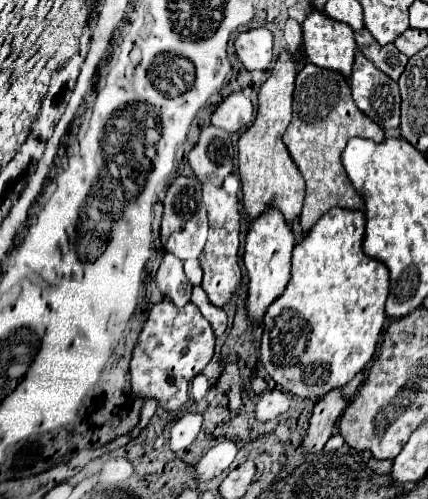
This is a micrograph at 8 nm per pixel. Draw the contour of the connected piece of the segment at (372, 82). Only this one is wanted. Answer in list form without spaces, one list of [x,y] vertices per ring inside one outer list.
[[[357,50],[355,56],[351,90],[357,108],[365,112],[375,124],[381,128],[399,128],[399,84],[375,68],[375,64],[367,60],[361,50]]]

